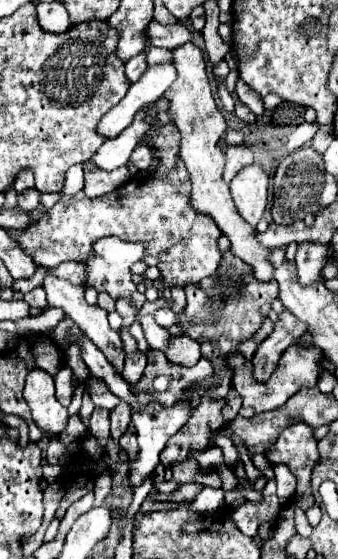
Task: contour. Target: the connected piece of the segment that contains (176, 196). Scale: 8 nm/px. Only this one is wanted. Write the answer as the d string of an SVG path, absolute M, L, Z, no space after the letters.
M149 110L143 120L151 126L141 136L141 144L151 150L149 170L133 174L117 190L93 200L87 198L83 190L73 196L61 196L59 202L49 210L47 220L39 220L17 240L17 244L39 266L55 268L67 260L85 262L95 240L117 236L127 242L143 242L147 254L159 260L157 268L161 278L153 280L153 286L157 290L173 286L185 288L217 272L221 262L217 240L221 232L215 220L203 216L201 212L195 212L189 205L191 182L184 163L178 159L181 140L179 132L172 122L157 126L155 110Z

